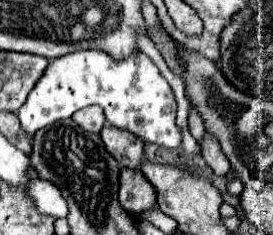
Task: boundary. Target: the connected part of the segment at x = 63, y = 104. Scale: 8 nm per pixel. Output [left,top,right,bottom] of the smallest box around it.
[18,49,182,149]

